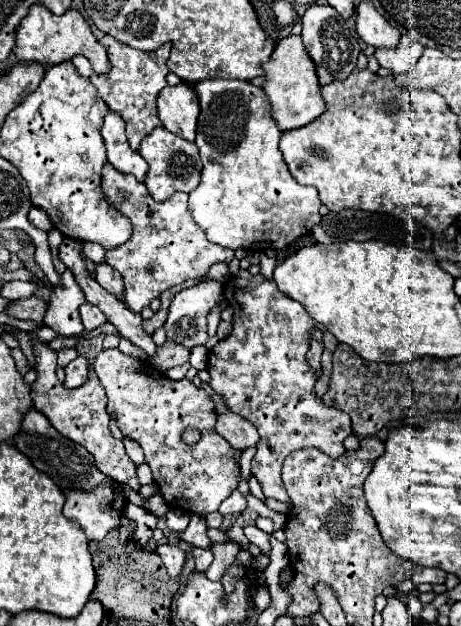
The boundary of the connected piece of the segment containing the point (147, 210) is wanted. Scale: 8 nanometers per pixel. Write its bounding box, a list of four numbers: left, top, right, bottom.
[102,164,233,312]

